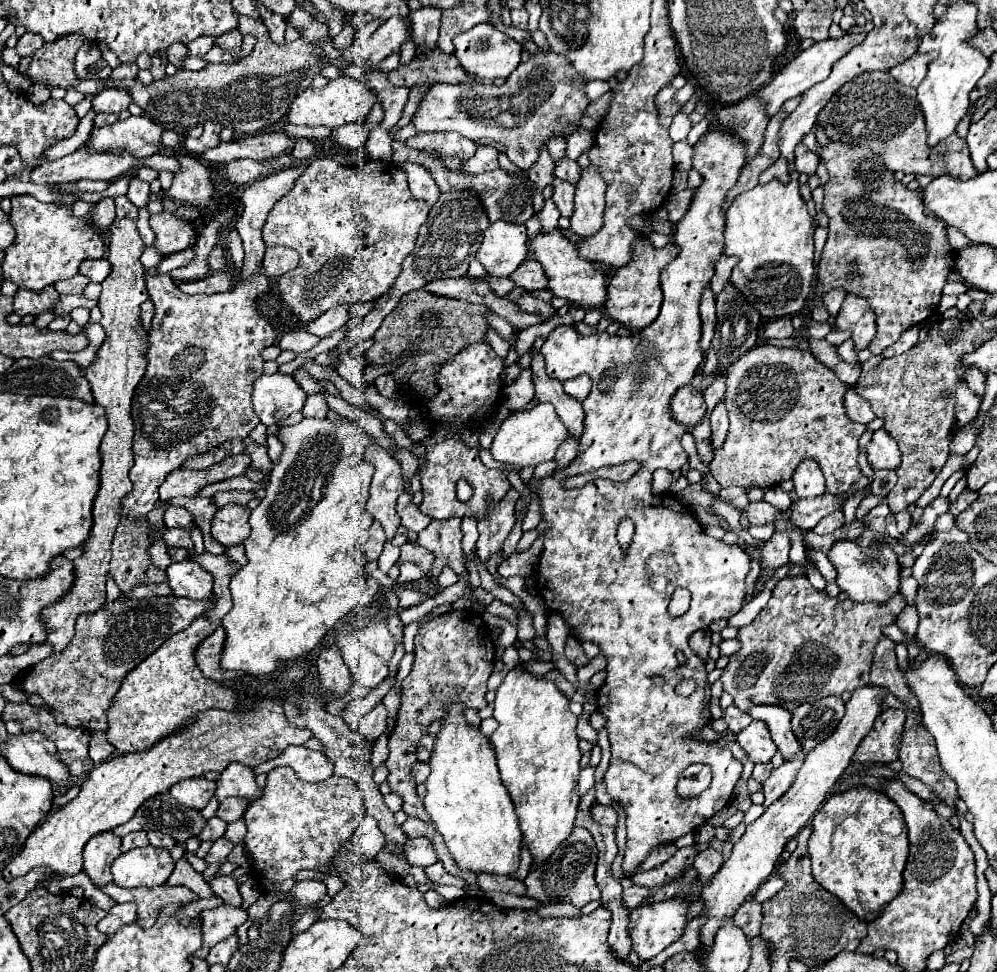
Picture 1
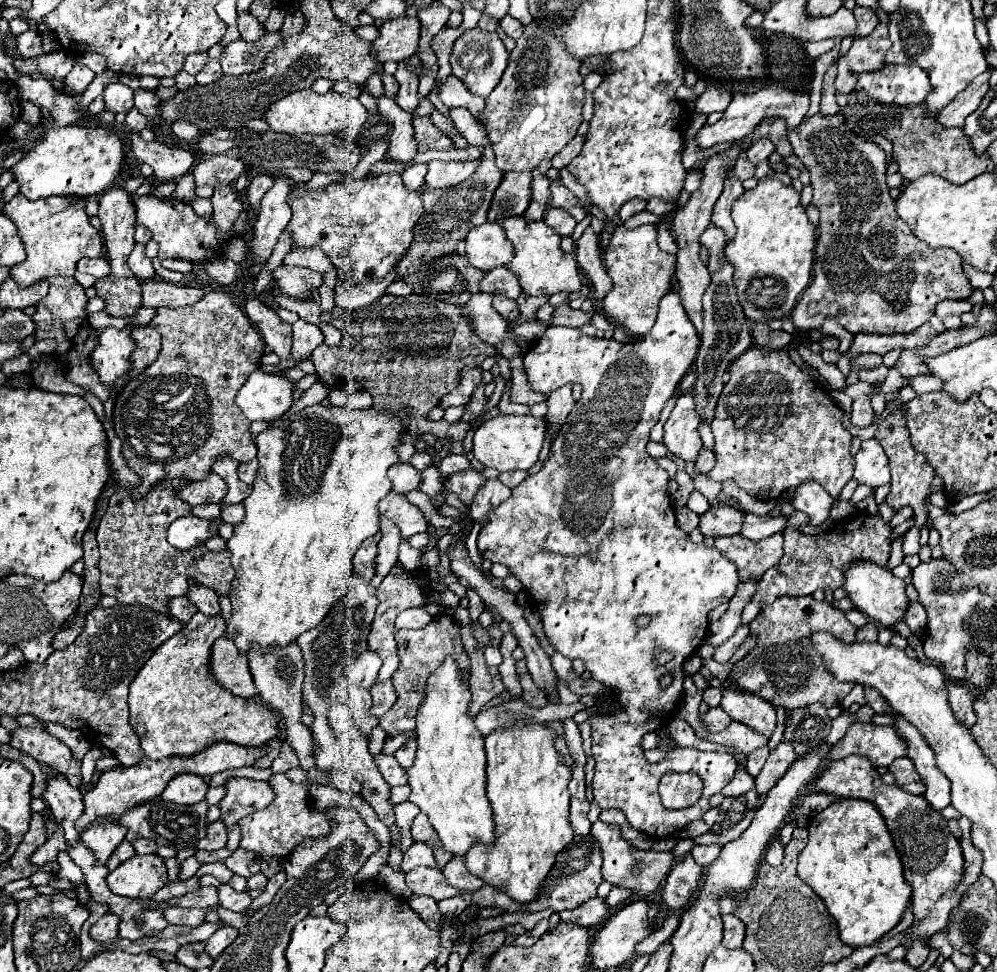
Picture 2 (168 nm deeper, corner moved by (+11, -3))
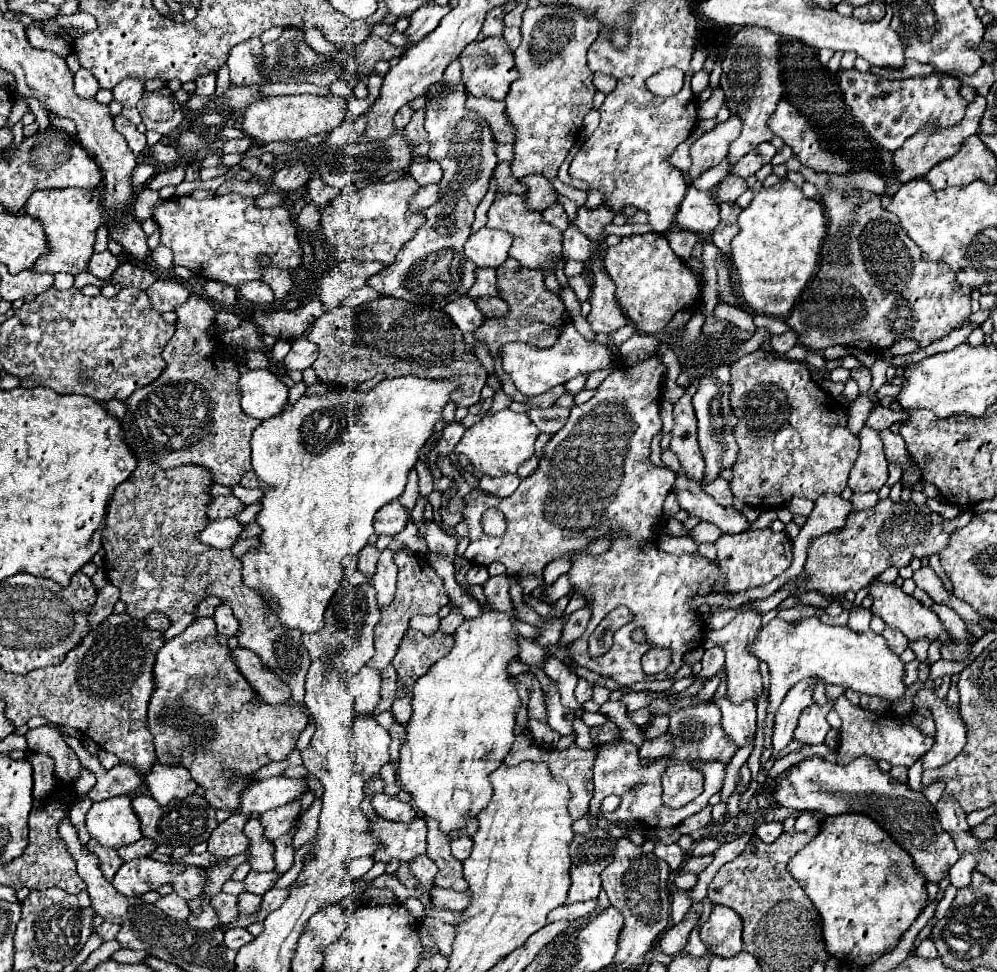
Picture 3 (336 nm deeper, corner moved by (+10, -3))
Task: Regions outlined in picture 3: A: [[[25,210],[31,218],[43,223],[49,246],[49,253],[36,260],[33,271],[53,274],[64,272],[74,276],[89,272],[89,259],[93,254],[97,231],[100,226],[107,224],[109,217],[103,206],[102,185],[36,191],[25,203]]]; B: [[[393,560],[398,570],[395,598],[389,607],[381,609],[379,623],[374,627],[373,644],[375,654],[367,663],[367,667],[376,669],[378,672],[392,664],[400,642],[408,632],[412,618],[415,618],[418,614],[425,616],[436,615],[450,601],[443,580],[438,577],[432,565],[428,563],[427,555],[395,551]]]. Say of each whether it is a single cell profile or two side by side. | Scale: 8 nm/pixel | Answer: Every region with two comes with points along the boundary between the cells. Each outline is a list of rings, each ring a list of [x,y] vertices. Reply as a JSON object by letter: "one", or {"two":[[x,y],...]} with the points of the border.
{"A":"one","B":"one"}

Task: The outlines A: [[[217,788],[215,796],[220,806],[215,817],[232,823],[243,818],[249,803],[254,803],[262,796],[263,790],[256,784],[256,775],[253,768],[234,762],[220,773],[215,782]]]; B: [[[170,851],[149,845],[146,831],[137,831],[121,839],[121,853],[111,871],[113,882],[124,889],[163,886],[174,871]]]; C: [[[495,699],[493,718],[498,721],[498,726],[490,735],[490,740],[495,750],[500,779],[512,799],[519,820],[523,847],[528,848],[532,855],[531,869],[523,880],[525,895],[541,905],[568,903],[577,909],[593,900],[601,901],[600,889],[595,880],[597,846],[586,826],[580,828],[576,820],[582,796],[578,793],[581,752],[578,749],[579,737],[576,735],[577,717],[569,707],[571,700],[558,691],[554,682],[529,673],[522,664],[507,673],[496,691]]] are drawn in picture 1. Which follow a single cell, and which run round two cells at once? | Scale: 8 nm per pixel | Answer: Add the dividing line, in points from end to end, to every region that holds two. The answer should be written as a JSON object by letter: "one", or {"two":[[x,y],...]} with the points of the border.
{"A":{"two":[[220,801],[234,796],[243,798],[248,803]]},"B":{"two":[[148,845],[129,849],[121,853]]},"C":{"two":[[576,824],[571,834],[540,867],[531,867]]}}

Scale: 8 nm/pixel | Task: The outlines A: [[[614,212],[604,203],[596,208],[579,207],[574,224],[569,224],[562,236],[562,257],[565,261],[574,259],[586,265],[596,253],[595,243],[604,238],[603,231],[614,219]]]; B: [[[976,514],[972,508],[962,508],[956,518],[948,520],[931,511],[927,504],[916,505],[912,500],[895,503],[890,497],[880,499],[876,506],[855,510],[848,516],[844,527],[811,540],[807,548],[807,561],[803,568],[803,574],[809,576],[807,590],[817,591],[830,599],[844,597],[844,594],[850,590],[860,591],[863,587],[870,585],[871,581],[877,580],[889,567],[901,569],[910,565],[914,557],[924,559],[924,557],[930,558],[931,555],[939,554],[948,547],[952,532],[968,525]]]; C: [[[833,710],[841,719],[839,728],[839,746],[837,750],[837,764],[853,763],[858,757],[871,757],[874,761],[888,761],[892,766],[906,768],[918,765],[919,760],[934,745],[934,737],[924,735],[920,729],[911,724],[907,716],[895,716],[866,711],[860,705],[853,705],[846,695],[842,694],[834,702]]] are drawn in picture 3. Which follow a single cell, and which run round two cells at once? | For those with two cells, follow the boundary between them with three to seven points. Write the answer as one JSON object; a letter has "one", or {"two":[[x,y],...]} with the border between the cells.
{"A":{"two":[[574,223],[584,233],[595,242]]},"B":"one","C":"one"}

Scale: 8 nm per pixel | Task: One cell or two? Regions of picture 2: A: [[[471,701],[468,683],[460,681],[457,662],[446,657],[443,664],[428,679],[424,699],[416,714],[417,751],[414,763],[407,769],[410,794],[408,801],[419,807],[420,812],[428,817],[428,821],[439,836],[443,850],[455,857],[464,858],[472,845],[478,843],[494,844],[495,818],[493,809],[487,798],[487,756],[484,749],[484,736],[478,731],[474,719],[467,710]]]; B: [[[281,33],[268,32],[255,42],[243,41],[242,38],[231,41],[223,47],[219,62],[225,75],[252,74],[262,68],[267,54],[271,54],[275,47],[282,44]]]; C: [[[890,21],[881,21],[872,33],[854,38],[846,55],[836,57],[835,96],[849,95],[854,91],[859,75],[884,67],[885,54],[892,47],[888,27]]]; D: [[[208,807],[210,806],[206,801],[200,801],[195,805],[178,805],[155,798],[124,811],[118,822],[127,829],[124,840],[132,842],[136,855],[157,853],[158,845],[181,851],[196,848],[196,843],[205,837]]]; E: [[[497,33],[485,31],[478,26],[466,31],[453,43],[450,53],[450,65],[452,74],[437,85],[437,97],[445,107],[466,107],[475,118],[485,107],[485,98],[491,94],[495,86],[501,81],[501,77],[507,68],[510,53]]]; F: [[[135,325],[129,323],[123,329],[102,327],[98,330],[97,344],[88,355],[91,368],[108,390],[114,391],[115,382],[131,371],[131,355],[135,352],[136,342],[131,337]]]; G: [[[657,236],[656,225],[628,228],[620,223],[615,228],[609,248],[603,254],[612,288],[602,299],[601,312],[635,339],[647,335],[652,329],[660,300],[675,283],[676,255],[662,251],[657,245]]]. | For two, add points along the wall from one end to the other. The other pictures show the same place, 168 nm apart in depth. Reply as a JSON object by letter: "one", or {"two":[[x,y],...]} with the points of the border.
{"A":"one","B":"one","C":"one","D":{"two":[[131,841],[140,837],[146,837],[158,844]]},"E":{"two":[[452,73],[469,91],[484,98]]},"F":"one","G":"one"}

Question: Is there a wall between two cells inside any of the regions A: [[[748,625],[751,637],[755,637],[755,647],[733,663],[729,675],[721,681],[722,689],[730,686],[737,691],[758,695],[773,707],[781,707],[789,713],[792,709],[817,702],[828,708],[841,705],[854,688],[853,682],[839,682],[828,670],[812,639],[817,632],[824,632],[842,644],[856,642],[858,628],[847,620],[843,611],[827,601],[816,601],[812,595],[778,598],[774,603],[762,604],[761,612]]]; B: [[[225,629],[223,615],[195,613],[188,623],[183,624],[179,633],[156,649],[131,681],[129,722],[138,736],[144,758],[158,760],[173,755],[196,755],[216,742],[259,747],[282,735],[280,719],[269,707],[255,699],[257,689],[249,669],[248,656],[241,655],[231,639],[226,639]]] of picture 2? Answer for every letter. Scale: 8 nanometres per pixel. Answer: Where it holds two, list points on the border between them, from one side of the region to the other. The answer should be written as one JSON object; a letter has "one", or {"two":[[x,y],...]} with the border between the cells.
{"A":"one","B":{"two":[[223,636],[211,645],[208,658],[209,672],[221,686],[234,694],[254,698]]}}

